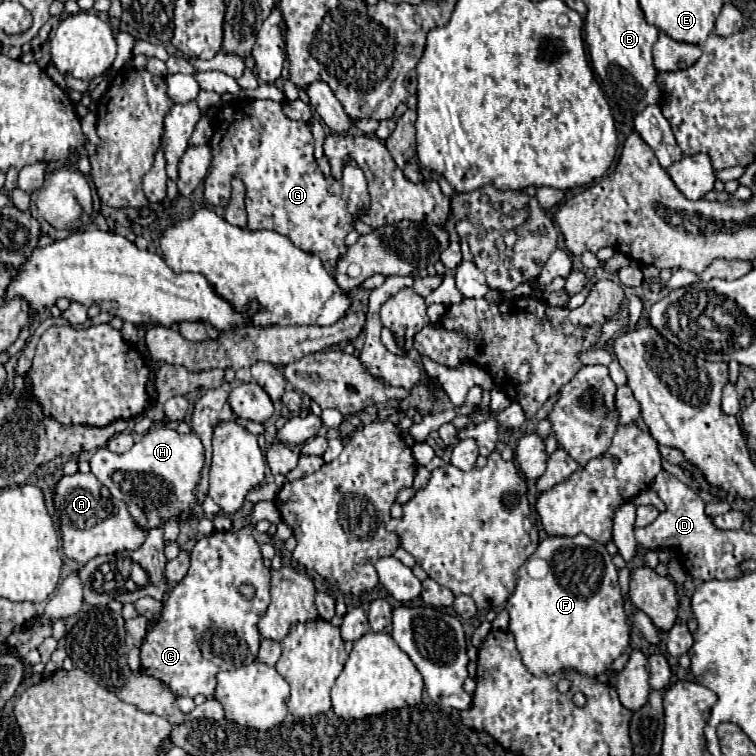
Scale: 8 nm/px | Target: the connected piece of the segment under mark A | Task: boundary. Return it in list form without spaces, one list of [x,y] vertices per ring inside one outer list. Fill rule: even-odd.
[[[75,473],[63,477],[55,491],[55,509],[61,519],[63,551],[69,559],[87,563],[97,555],[121,553],[123,549],[135,551],[147,539],[147,529],[141,527],[129,513],[123,501],[113,499],[113,495],[97,481],[93,473]]]

